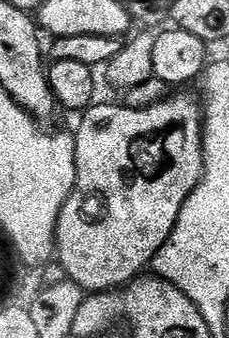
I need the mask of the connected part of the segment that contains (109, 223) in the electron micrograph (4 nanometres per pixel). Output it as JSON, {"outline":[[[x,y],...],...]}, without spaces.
{"outline":[[[185,93],[174,94],[177,95],[175,97],[168,96],[153,106],[141,108],[127,107],[123,103],[118,103],[118,105],[95,103],[82,114],[81,118],[83,119],[74,136],[76,141],[76,185],[60,211],[60,219],[57,222],[55,255],[63,269],[66,270],[68,280],[77,283],[86,293],[100,293],[123,287],[138,278],[144,272],[141,270],[146,270],[150,266],[156,253],[168,241],[187,197],[197,188],[197,183],[200,181],[203,172],[205,172],[203,109],[198,100],[196,102],[193,98],[181,94]]]}

